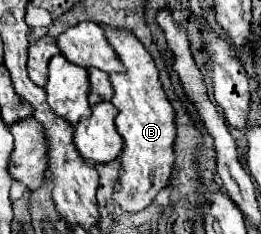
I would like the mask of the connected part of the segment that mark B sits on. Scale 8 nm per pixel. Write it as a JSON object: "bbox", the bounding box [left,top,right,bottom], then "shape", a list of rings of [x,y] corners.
{"bbox":[105,27,177,213],"shape":[[[113,27],[105,31],[111,47],[115,47],[119,59],[127,67],[127,73],[111,75],[111,83],[115,89],[115,97],[111,99],[111,103],[119,109],[115,125],[125,141],[121,153],[119,179],[113,187],[113,199],[121,209],[137,213],[149,207],[151,201],[157,197],[157,193],[169,183],[169,175],[175,163],[175,137],[177,137],[175,109],[171,107],[171,101],[167,99],[161,87],[155,61],[145,51],[143,43],[137,41],[135,35],[131,35],[129,31]]]}

